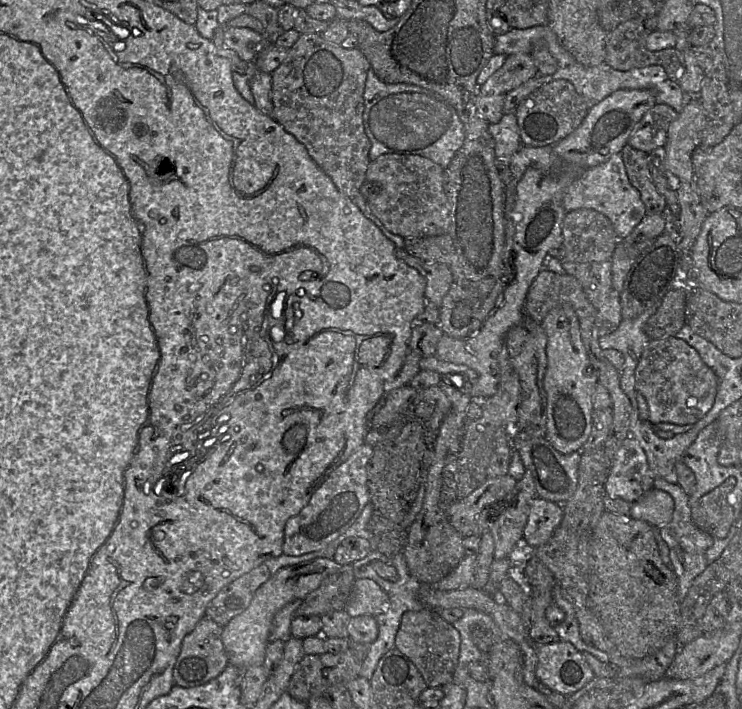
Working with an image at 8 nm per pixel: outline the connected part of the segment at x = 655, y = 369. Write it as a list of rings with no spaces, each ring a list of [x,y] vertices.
[[[675,337],[651,340],[643,350],[634,375],[635,390],[640,392],[647,402],[648,421],[652,425],[663,422],[676,425],[695,424],[713,406],[718,389],[718,378],[715,372],[702,361],[695,349]]]

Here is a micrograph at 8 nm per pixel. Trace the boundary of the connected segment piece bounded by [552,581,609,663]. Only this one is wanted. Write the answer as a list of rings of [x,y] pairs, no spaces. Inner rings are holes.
[[[556,581],[552,593],[553,603],[565,612],[565,618],[562,623],[554,627],[559,641],[571,643],[578,651],[590,653],[603,663],[609,662],[606,652],[588,645],[581,638],[574,605],[563,596],[563,590]]]

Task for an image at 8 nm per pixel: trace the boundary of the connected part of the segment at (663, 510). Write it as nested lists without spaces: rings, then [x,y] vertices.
[[[652,488],[631,504],[629,515],[634,519],[645,521],[653,527],[660,527],[670,522],[673,510],[672,497],[664,491]]]

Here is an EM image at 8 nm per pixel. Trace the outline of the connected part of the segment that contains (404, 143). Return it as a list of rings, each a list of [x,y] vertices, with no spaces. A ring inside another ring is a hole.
[[[372,68],[368,71],[365,84],[363,121],[365,133],[371,142],[371,162],[383,154],[416,154],[445,169],[465,140],[464,127],[456,110],[442,96],[415,85],[385,84],[379,80]]]

